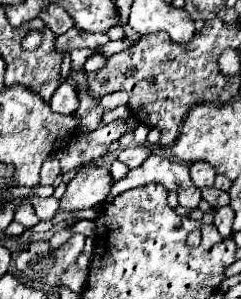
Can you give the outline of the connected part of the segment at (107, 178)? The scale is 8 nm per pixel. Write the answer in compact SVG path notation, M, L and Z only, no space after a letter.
M85 165L67 185L67 191L61 199L61 211L73 209L91 209L101 205L113 185L113 177L103 165Z

